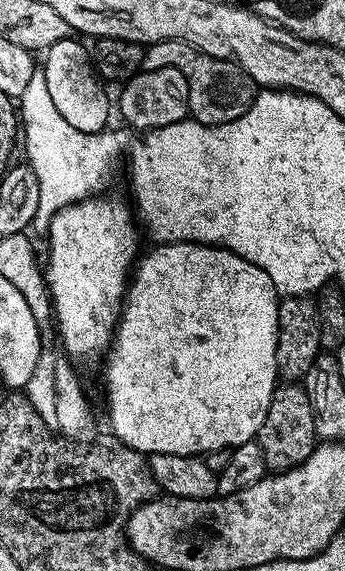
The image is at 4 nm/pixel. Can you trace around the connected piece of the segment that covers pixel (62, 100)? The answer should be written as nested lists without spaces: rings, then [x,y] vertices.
[[[71,37],[64,41],[56,41],[44,53],[46,64],[41,64],[40,70],[48,81],[48,94],[56,104],[60,117],[68,121],[68,125],[80,129],[80,133],[96,133],[107,130],[112,111],[112,99],[106,96],[103,80],[100,78],[93,62],[91,52],[77,38]]]

